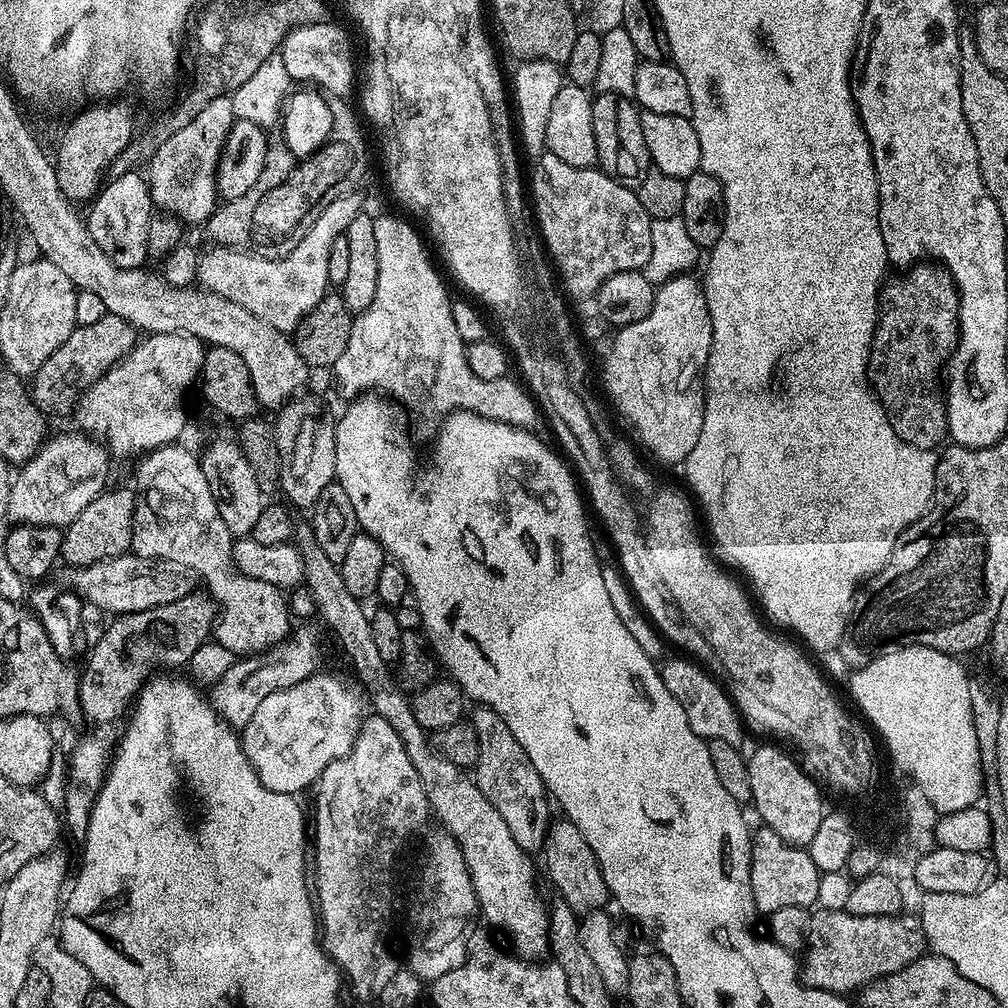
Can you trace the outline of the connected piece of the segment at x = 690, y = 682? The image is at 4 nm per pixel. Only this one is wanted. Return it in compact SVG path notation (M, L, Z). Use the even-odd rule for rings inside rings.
M688 658L682 659L684 660L665 659L659 673L666 682L666 690L670 690L670 694L678 698L678 706L686 710L690 726L707 741L721 740L737 746L743 745L744 732L740 729L740 716L736 713L731 698L716 685L714 677L703 672L705 669L699 663Z

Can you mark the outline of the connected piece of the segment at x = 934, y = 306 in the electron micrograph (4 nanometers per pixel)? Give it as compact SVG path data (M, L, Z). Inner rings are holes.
M917 262L901 276L904 276L901 280L889 279L880 290L880 314L876 318L872 353L868 356L870 383L894 434L915 448L936 450L948 436L942 373L960 340L960 295L956 293L956 284L948 269L936 262Z

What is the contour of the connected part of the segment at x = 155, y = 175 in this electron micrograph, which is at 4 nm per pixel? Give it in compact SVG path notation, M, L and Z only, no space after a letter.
M231 95L216 97L202 106L192 122L158 146L158 152L146 168L153 205L165 204L165 209L171 210L188 226L213 219L213 212L218 207L216 168L220 165L226 138L236 121Z

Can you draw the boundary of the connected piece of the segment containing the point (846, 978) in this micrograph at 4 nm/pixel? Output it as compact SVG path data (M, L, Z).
M817 907L815 911L808 918L810 943L802 956L802 979L812 988L852 994L852 991L855 993L873 980L894 974L910 966L912 960L925 955L923 928L916 922L908 928L903 915L859 916L822 907Z

